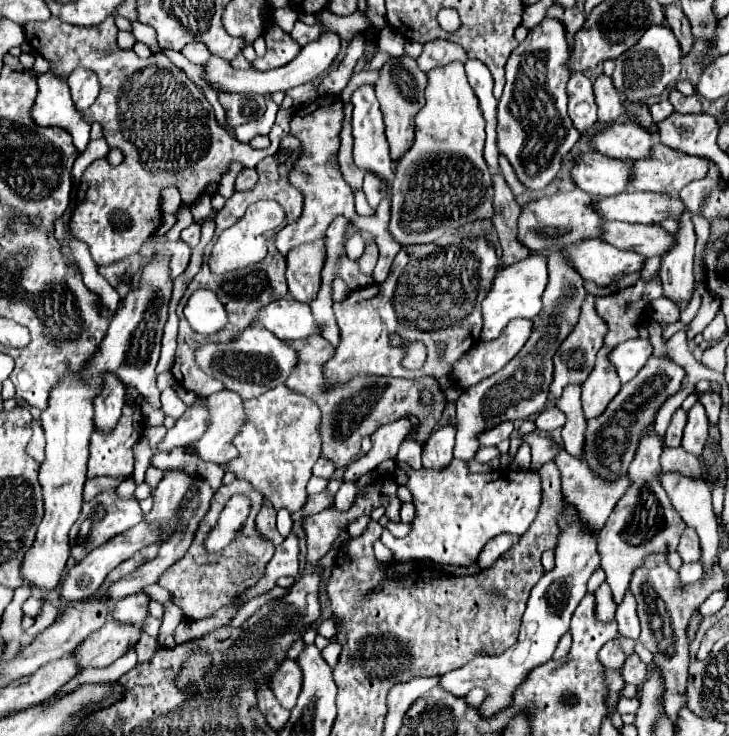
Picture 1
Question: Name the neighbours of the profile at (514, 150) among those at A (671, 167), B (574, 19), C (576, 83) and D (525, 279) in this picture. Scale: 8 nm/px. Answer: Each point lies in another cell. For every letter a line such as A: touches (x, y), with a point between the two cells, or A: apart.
A: apart
B: touches (563, 28)
C: touches (566, 106)
D: apart

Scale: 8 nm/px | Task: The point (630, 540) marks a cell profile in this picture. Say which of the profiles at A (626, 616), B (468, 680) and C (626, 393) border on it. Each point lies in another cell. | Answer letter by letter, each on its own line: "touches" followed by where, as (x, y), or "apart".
A: touches (623, 598)
B: touches (599, 551)
C: touches (637, 449)

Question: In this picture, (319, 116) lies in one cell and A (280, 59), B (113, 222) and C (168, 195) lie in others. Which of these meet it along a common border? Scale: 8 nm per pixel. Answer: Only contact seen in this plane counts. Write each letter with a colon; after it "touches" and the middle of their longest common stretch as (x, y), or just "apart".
A: apart
B: touches (290, 122)
C: apart

